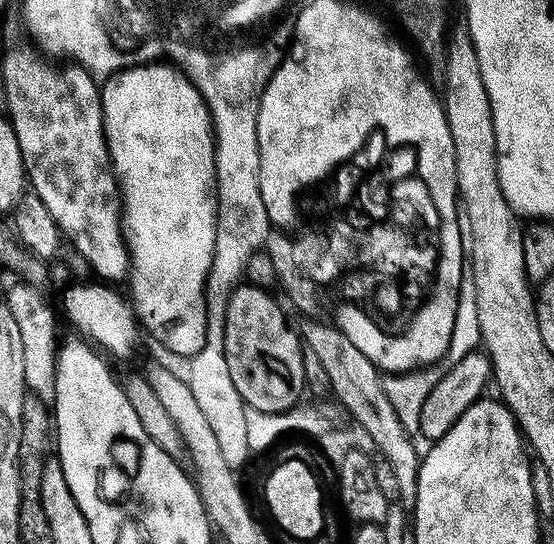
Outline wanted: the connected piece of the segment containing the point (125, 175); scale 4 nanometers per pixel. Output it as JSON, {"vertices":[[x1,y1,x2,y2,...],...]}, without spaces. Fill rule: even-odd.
{"vertices":[[166,62,140,63,138,67,126,67,118,75,112,75,102,84,101,98,103,100,103,136,107,138,107,148,111,154,111,166,121,192,121,222,123,237,127,244,127,254,131,256,129,284,135,314,138,322,144,328,151,330,151,335,163,347,168,347,175,355,190,357,201,349,207,332,207,293,209,276,215,253,215,238,217,237,217,209,219,202,215,196,215,137,211,130,211,115,207,112,207,103,201,93,190,83,178,67]]}

